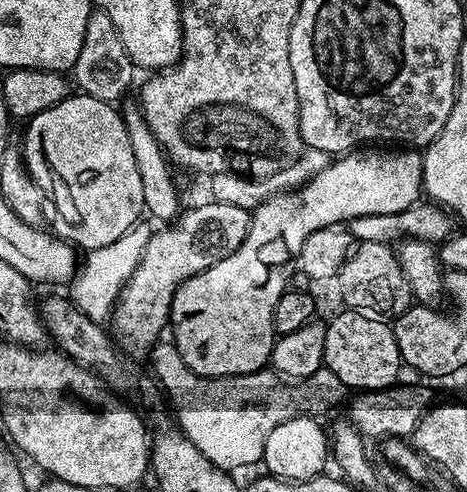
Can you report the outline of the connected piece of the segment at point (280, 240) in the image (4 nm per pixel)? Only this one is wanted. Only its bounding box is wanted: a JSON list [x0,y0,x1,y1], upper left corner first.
[169,147,423,377]

